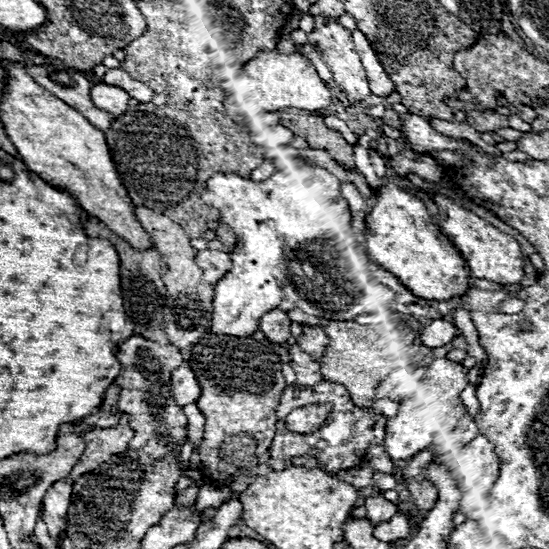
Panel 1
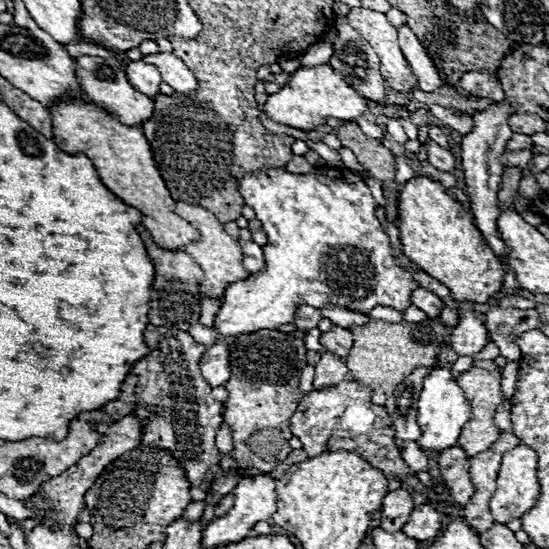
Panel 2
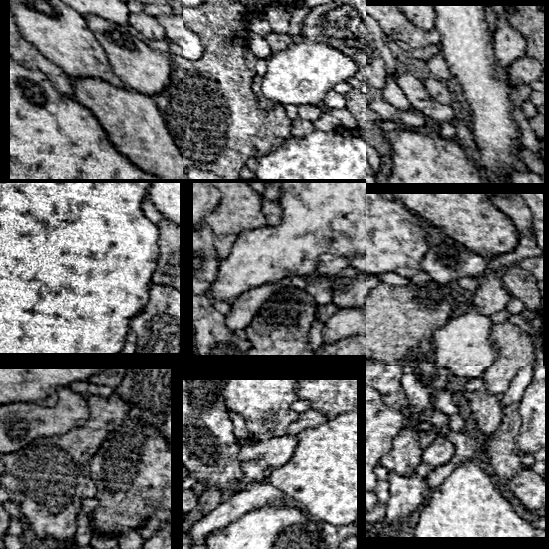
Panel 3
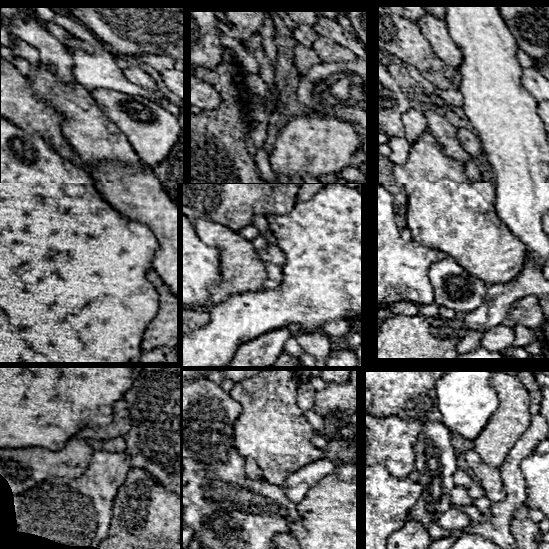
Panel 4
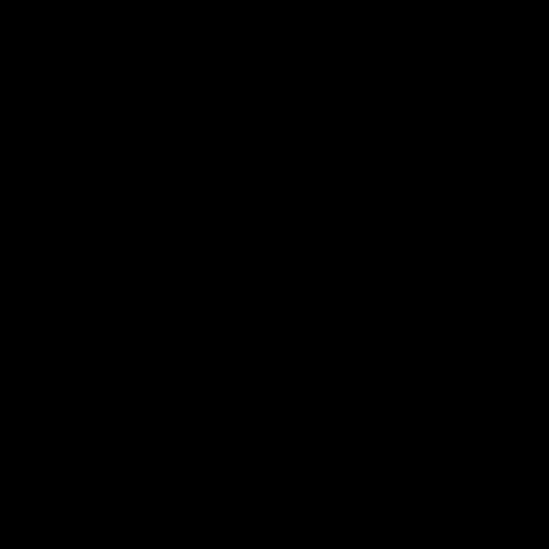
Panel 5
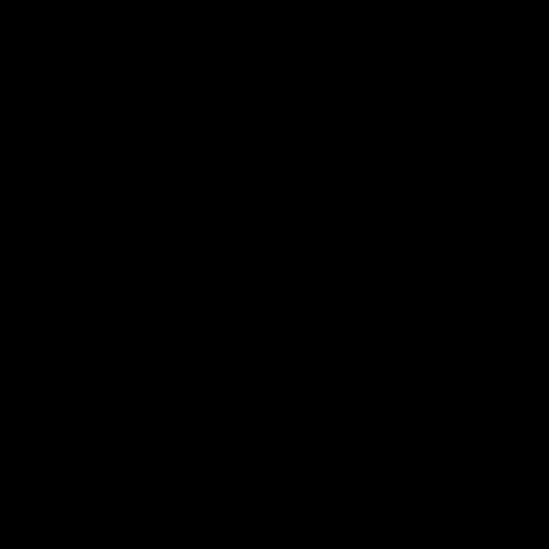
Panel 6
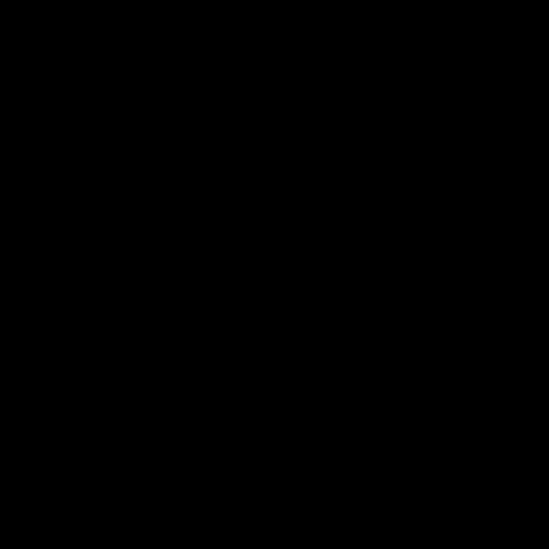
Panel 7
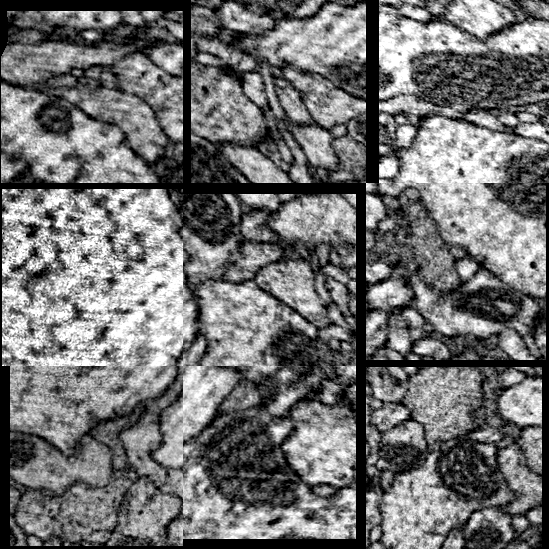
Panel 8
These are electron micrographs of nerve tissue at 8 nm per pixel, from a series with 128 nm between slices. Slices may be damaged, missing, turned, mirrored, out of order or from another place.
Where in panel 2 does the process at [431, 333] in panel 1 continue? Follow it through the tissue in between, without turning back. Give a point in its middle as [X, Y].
[471, 336]

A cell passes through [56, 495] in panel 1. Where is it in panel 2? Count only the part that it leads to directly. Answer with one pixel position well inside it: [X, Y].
[83, 527]

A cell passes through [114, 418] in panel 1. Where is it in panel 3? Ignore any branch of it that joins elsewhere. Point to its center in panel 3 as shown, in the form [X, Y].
[114, 377]

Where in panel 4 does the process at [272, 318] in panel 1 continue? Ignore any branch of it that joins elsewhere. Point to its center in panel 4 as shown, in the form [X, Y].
[340, 329]

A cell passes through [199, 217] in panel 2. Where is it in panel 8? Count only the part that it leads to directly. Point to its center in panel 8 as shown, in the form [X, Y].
[292, 283]

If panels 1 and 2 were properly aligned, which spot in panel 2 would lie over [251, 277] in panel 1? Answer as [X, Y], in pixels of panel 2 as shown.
[265, 267]

